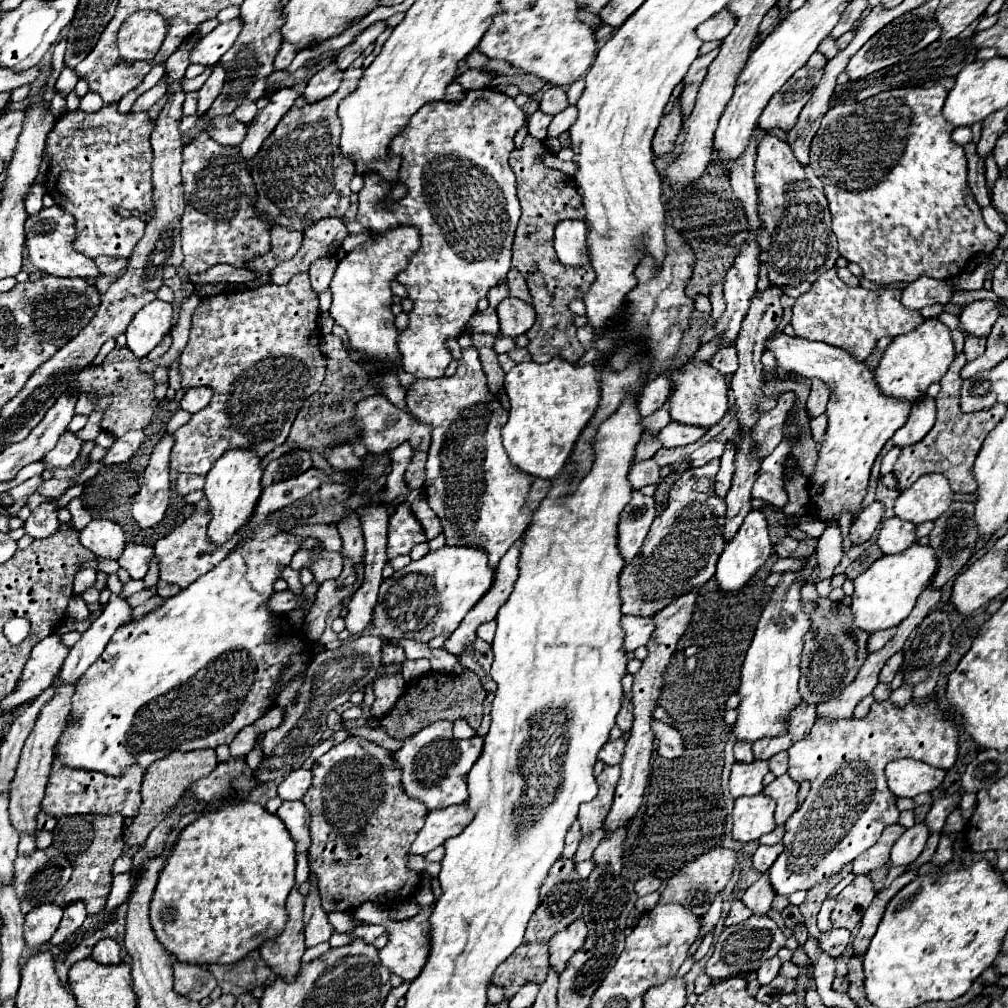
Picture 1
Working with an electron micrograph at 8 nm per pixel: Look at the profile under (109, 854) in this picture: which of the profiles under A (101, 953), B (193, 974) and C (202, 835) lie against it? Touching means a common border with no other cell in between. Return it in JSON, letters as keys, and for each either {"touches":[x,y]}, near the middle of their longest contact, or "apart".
{"A":"apart","B":"apart","C":"apart"}

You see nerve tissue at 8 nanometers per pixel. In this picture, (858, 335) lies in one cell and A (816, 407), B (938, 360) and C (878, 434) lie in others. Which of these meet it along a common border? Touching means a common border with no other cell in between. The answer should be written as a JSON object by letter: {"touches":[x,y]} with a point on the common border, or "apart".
{"A":"apart","B":{"touches":[909,331]},"C":{"touches":[831,345]}}

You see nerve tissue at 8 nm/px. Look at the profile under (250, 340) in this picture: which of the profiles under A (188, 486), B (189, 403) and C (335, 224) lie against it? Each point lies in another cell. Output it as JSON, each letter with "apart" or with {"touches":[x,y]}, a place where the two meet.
{"A":{"touches":[192,472]},"B":{"touches":[209,400]},"C":{"touches":[289,280]}}

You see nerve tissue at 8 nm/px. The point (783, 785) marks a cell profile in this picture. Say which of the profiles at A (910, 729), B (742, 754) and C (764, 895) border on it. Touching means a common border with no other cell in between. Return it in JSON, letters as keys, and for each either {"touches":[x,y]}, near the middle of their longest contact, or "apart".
{"A":{"touches":[792,779]},"B":"apart","C":"apart"}

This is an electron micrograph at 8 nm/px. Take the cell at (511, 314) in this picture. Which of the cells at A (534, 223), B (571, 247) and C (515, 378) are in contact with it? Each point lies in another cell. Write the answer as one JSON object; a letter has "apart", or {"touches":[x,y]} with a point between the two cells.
{"A":{"touches":[535,316]},"B":"apart","C":"apart"}

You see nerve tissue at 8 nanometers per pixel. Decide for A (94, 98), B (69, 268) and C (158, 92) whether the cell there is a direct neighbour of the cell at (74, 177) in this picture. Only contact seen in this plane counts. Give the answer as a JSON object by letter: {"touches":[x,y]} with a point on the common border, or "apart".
{"A":{"touches":[92,111]},"B":{"touches":[74,232]},"C":{"touches":[139,111]}}

